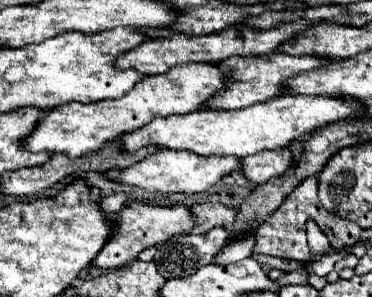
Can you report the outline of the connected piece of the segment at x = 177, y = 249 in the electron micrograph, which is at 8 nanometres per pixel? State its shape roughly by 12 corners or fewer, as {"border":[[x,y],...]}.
{"border":[[225,227],[175,235],[157,245],[165,279],[191,275],[225,245]]}

